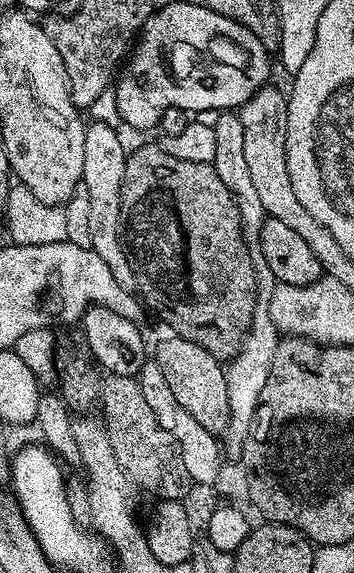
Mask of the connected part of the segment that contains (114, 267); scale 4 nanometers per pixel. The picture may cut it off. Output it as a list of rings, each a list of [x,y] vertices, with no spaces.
[[[93,120],[86,125],[83,140],[83,176],[81,181],[86,196],[91,204],[91,232],[93,233],[92,249],[97,251],[107,268],[117,278],[128,279],[131,274],[131,259],[126,247],[117,239],[117,233],[122,233],[123,219],[121,217],[121,185],[125,175],[125,159],[127,149],[121,143],[119,135],[113,131],[110,123]]]

